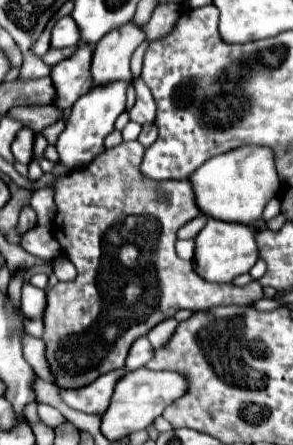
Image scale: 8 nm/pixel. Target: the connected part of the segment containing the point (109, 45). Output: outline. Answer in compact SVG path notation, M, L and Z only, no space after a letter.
M128 22L116 32L108 32L100 44L94 46L92 54L92 88L106 86L118 80L132 80L130 72L130 56L144 42L144 34L140 26Z

